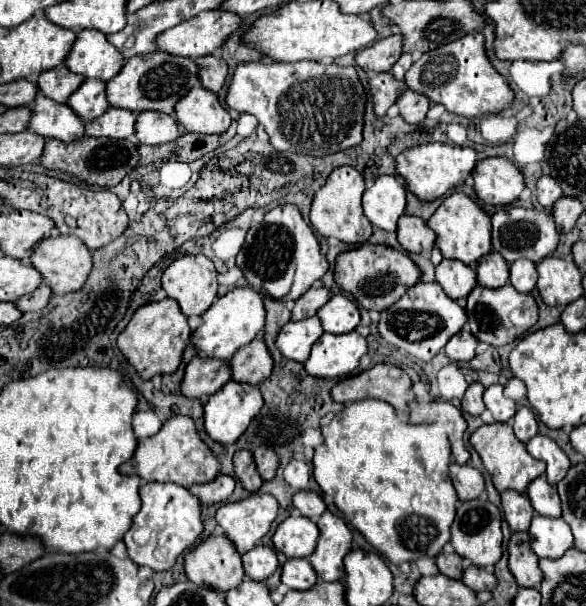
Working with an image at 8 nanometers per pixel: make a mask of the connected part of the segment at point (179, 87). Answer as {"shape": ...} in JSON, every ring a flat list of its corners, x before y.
{"shape":[[153,51,147,55,137,55,127,59,127,63,121,67,117,77,107,81,105,95,111,107,117,109,129,109,135,113,141,111,161,111,171,115,175,103,193,87,199,85,197,79,197,65,193,59,175,57,169,53]]}

